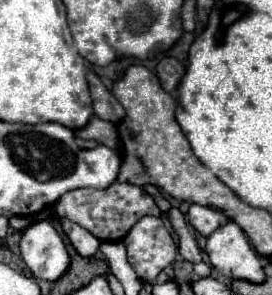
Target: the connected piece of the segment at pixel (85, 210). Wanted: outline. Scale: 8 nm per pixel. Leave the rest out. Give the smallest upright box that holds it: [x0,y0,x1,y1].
[54,183,160,241]

